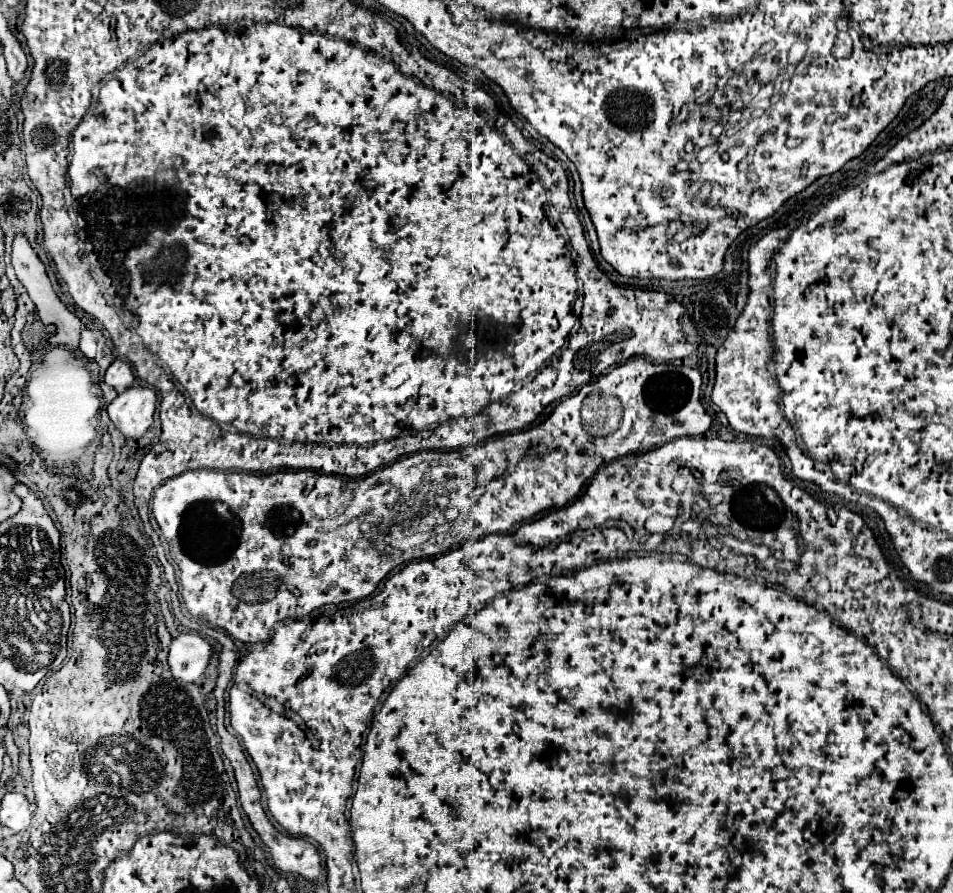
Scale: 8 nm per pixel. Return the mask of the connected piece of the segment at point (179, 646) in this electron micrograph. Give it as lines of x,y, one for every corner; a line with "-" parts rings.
180,633
178,637
172,639
170,645
170,655
168,655
170,671
176,679
194,683
204,675
212,653
214,647
202,635

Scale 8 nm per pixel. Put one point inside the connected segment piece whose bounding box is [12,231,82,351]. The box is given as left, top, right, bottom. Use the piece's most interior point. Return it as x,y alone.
30,270

